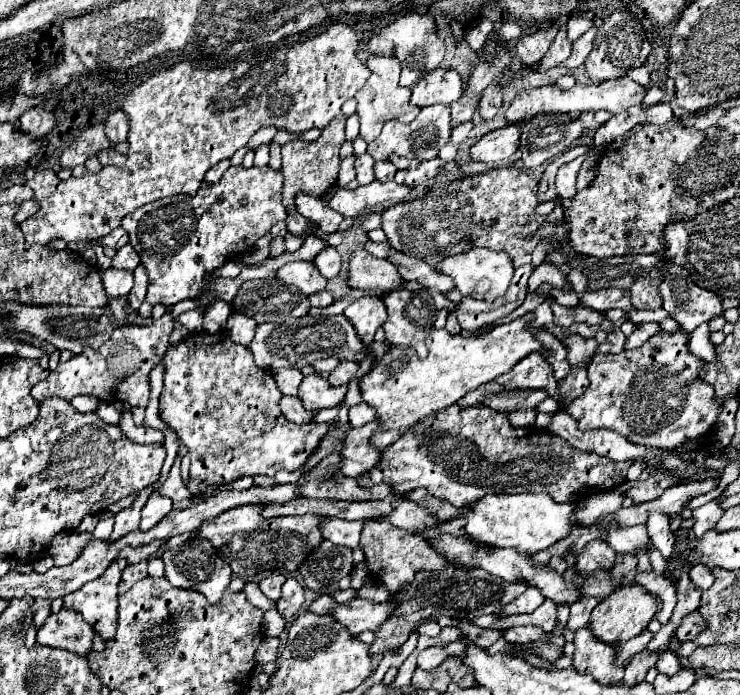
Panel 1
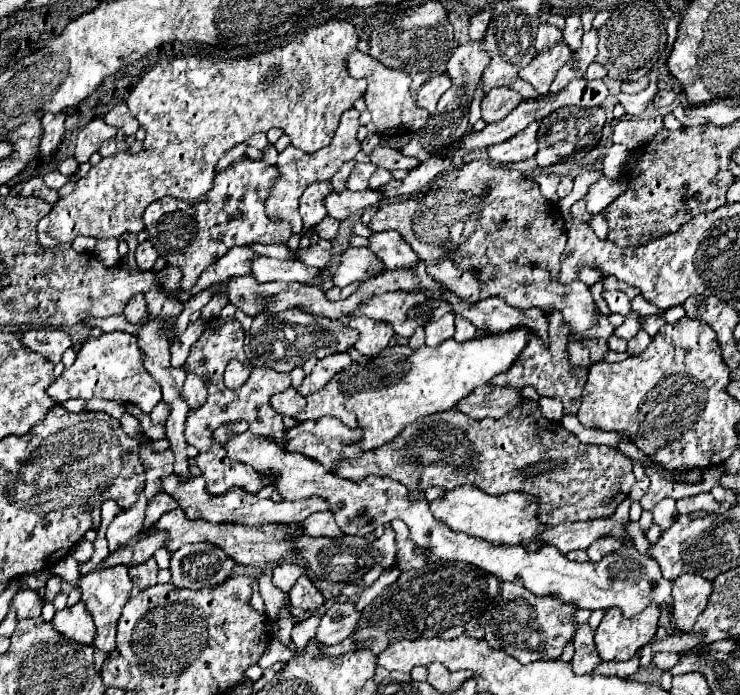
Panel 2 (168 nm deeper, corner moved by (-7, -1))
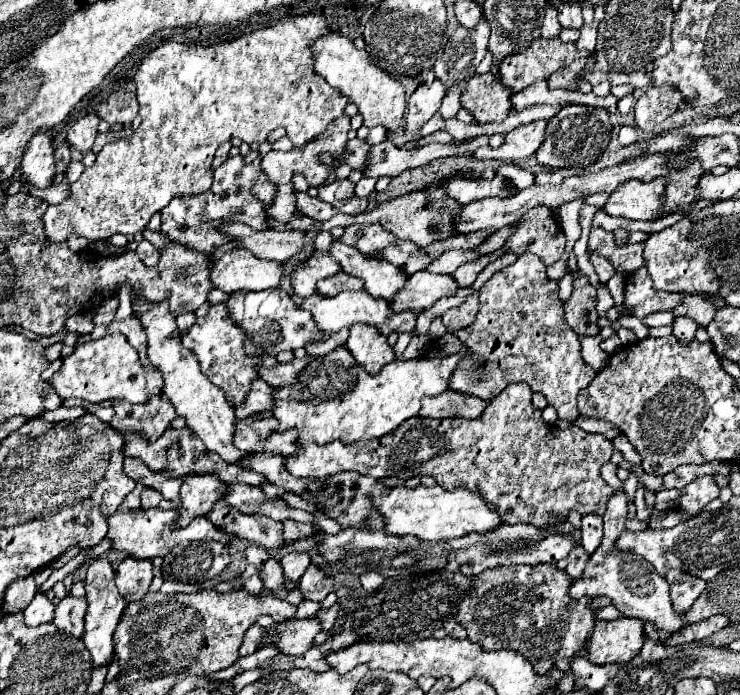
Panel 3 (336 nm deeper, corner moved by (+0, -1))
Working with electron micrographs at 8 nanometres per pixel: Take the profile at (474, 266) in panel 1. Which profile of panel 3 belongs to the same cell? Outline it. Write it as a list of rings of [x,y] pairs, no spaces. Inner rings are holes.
[[[418,270],[412,274],[406,282],[406,288],[400,292],[402,302],[398,302],[398,296],[390,302],[394,312],[412,310],[420,314],[422,310],[428,310],[438,302],[442,296],[454,296],[458,290],[456,280],[450,274],[434,274],[430,270]]]

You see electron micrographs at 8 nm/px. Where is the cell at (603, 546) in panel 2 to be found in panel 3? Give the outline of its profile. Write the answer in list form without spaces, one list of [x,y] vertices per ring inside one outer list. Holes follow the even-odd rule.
[[[586,514],[582,516],[582,548],[592,554],[598,546],[600,546],[600,540],[602,540],[602,516],[596,516],[596,514]]]

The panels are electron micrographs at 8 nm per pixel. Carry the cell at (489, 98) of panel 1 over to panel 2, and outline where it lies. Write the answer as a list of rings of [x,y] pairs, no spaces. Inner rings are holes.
[[[493,88],[485,94],[481,110],[483,110],[483,120],[487,124],[503,120],[511,110],[517,108],[521,102],[521,96],[513,92],[511,88]]]

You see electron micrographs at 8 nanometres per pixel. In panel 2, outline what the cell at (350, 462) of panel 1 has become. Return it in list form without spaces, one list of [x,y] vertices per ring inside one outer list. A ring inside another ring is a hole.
[[[325,418],[319,422],[303,422],[285,432],[285,450],[299,452],[327,470],[333,470],[337,460],[349,460],[363,450],[359,444],[347,444],[347,438],[357,438],[361,432],[351,432],[339,420]]]

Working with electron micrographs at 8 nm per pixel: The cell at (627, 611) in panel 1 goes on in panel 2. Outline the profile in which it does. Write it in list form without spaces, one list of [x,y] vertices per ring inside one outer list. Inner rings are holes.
[[[651,604],[633,618],[621,616],[617,608],[607,610],[599,628],[595,630],[595,644],[601,660],[629,660],[645,644],[649,644],[657,632],[659,608]]]

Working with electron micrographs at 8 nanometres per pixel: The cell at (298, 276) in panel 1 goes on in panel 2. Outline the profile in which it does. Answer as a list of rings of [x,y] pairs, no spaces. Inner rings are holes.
[[[253,256],[251,258],[251,274],[259,282],[301,282],[309,284],[319,276],[317,268],[309,268],[299,264],[297,260],[275,260]]]

